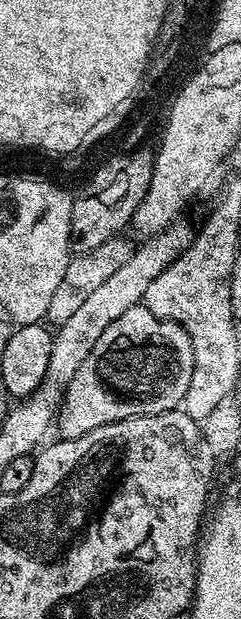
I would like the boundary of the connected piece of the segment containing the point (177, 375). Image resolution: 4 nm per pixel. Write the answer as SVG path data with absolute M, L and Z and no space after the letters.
M143 305L127 309L127 313L123 313L123 317L118 317L116 321L111 321L111 325L107 325L107 329L103 332L103 337L99 337L99 341L95 341L95 349L91 349L91 354L87 356L87 361L83 361L83 365L79 365L79 369L76 371L71 385L65 390L65 397L62 399L57 412L57 418L55 420L56 430L61 430L59 432L60 438L74 439L75 437L83 437L83 433L91 433L91 429L99 429L99 425L107 425L108 423L121 421L127 417L163 413L164 411L176 411L185 402L187 385L191 385L192 368L193 350L191 349L191 337L187 335L187 329L183 329L183 325L179 325L170 319L160 319L155 313L151 313L151 309L147 309Z

